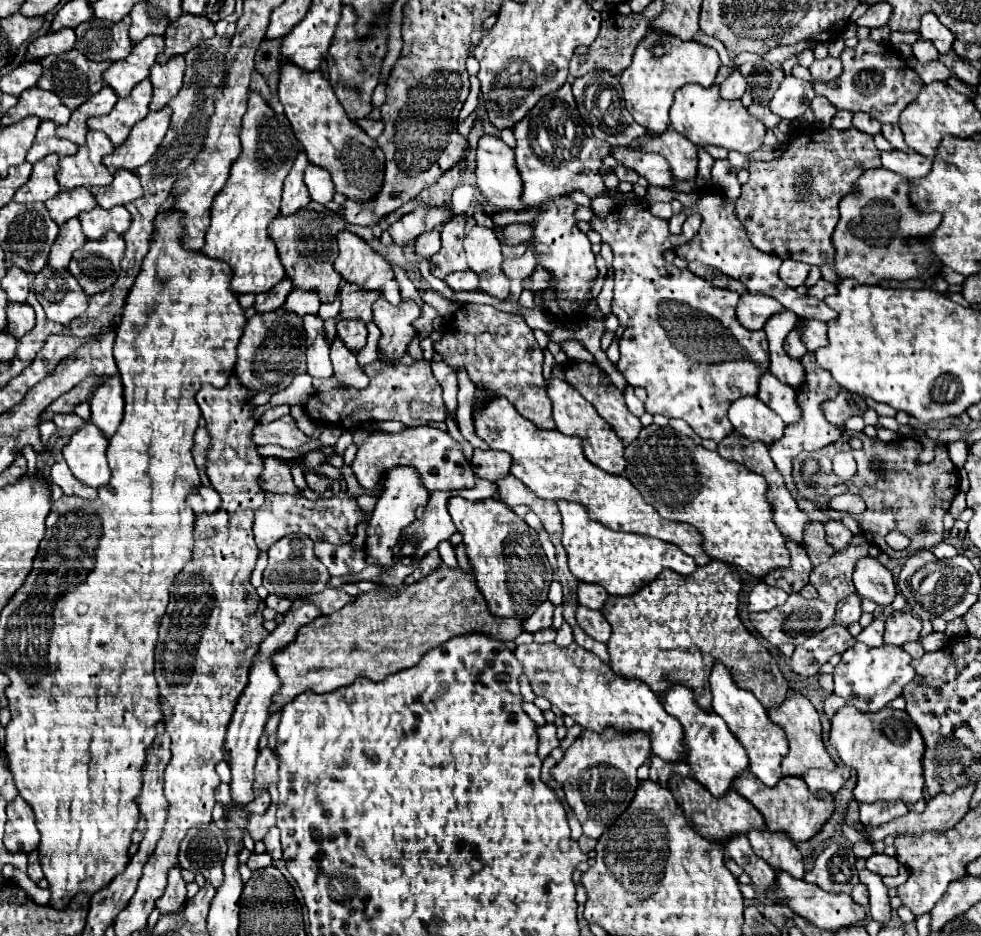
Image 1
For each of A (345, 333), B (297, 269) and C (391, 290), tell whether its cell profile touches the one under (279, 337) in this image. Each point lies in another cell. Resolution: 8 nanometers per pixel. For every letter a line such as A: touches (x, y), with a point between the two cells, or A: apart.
A: apart
B: apart
C: apart

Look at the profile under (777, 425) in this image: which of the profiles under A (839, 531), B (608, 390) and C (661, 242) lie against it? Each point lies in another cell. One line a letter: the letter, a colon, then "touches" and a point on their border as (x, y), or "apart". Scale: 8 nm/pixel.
A: apart
B: apart
C: touches (731, 404)

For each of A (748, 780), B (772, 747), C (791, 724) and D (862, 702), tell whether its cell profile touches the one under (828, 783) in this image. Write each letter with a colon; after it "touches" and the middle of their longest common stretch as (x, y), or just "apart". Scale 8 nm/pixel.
A: touches (815, 792)
B: apart
C: touches (819, 769)
D: apart

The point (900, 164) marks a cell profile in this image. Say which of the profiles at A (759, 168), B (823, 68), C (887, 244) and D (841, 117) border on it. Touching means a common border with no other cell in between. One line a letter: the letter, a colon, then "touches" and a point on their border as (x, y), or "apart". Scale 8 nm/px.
A: touches (881, 160)
B: apart
C: touches (896, 173)
D: apart

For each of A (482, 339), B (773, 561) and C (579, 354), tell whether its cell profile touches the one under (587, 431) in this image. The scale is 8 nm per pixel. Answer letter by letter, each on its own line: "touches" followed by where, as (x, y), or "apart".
A: touches (551, 403)
B: touches (625, 460)
C: apart

